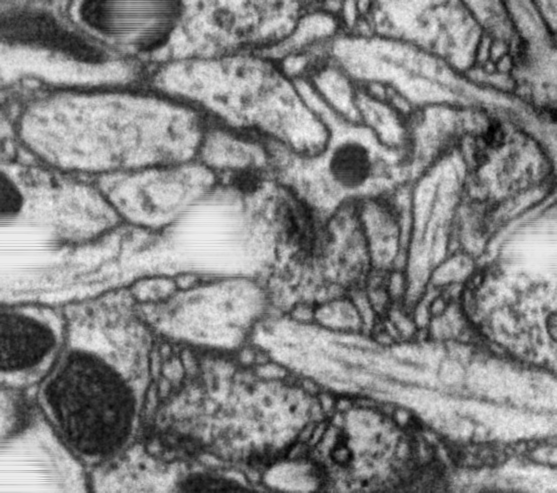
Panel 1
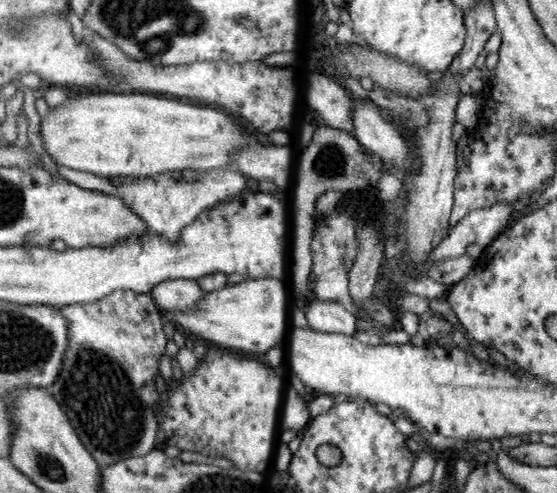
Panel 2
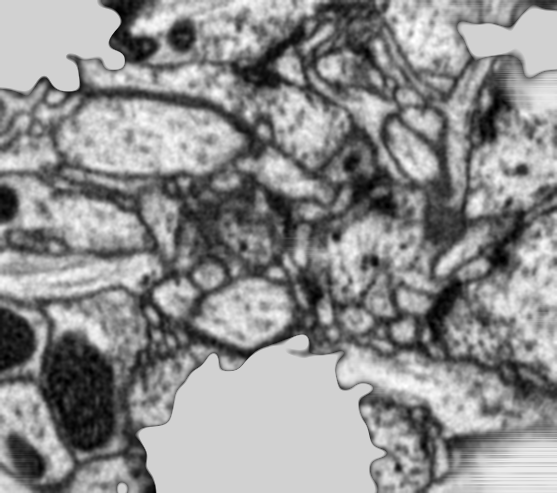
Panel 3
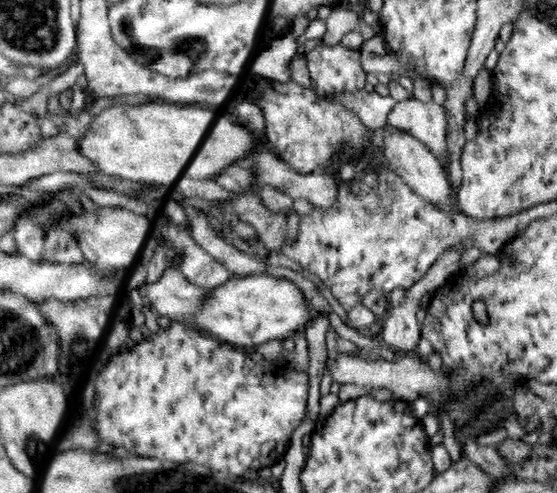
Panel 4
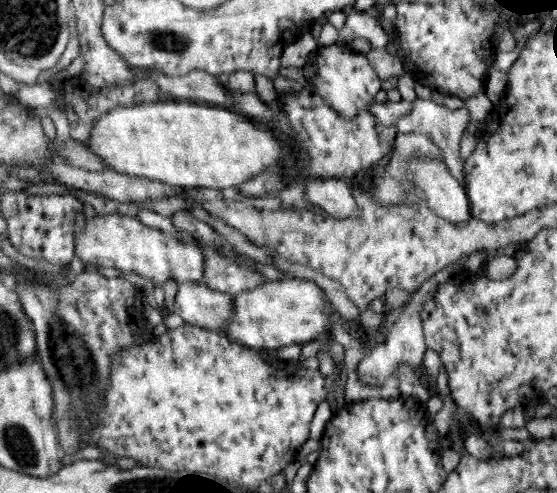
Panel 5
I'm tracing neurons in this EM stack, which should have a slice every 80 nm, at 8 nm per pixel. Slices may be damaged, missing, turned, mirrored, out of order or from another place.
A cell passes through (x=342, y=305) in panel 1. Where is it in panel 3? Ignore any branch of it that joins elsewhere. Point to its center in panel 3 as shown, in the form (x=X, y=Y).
(x=354, y=320)

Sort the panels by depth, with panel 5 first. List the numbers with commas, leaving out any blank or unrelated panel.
5, 4, 3, 2, 1

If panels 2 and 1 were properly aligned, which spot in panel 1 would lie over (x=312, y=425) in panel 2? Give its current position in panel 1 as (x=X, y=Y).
(x=329, y=427)

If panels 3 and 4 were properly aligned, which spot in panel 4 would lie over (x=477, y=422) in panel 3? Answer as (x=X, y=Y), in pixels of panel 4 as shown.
(x=473, y=420)

